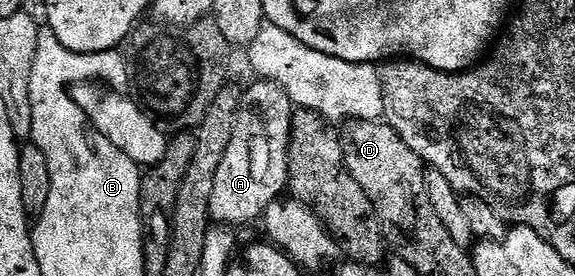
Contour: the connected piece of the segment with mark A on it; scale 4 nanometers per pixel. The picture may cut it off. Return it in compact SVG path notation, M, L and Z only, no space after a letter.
M254 80L246 91L241 91L232 140L228 140L228 152L224 152L216 184L212 184L210 216L215 223L231 228L257 223L268 206L283 197L290 181L288 152L295 109L284 88L274 82Z

